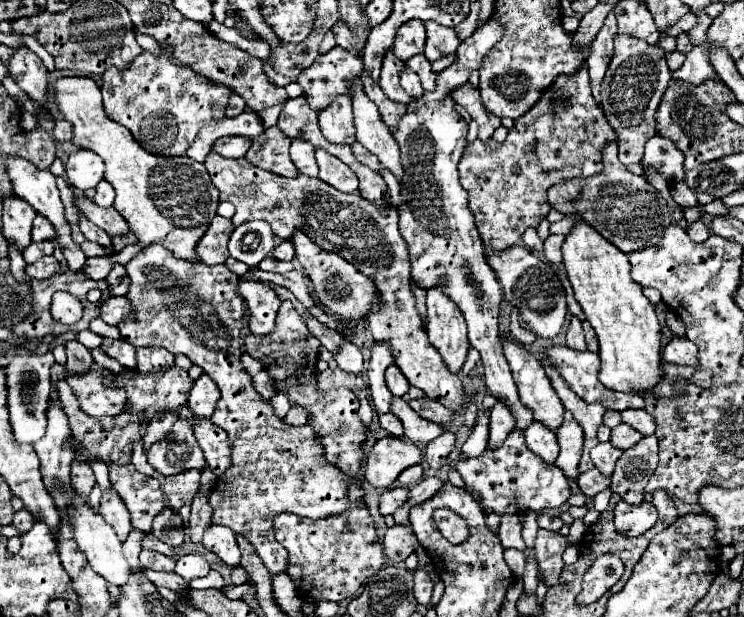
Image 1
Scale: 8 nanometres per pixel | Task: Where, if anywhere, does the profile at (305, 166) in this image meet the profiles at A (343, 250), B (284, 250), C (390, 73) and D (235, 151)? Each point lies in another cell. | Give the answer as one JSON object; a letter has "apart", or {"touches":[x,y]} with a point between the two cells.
{"A":{"touches":[308,175]},"B":"apart","C":"apart","D":"apart"}

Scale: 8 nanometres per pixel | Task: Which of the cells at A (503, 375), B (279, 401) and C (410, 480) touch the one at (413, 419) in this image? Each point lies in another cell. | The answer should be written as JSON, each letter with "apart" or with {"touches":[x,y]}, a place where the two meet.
{"A":"apart","B":"apart","C":"apart"}

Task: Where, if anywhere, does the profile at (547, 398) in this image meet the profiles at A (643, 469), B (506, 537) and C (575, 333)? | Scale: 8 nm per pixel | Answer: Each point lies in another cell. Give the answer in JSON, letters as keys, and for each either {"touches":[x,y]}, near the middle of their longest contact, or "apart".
{"A":"apart","B":"apart","C":"apart"}

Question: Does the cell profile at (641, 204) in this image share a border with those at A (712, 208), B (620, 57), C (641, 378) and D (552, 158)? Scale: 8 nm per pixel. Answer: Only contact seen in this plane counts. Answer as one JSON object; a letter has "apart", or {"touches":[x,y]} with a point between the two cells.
{"A":"apart","B":{"touches":[618,156]},"C":{"touches":[603,236]},"D":{"touches":[601,157]}}

